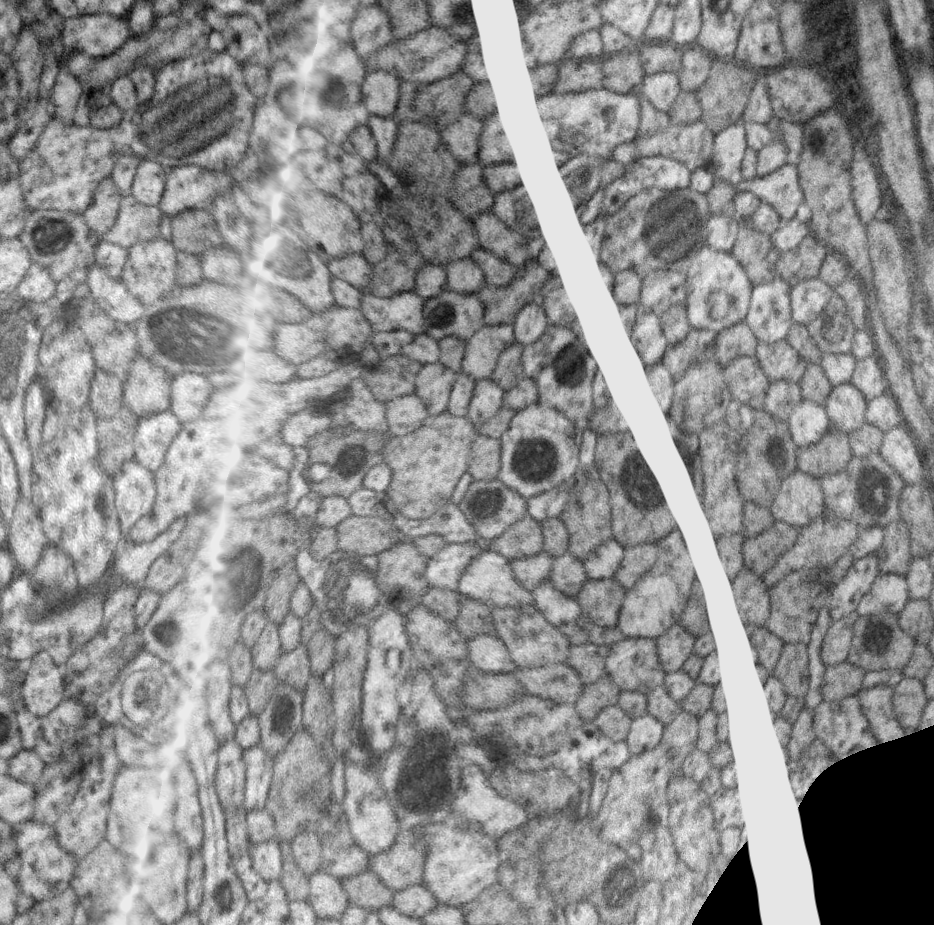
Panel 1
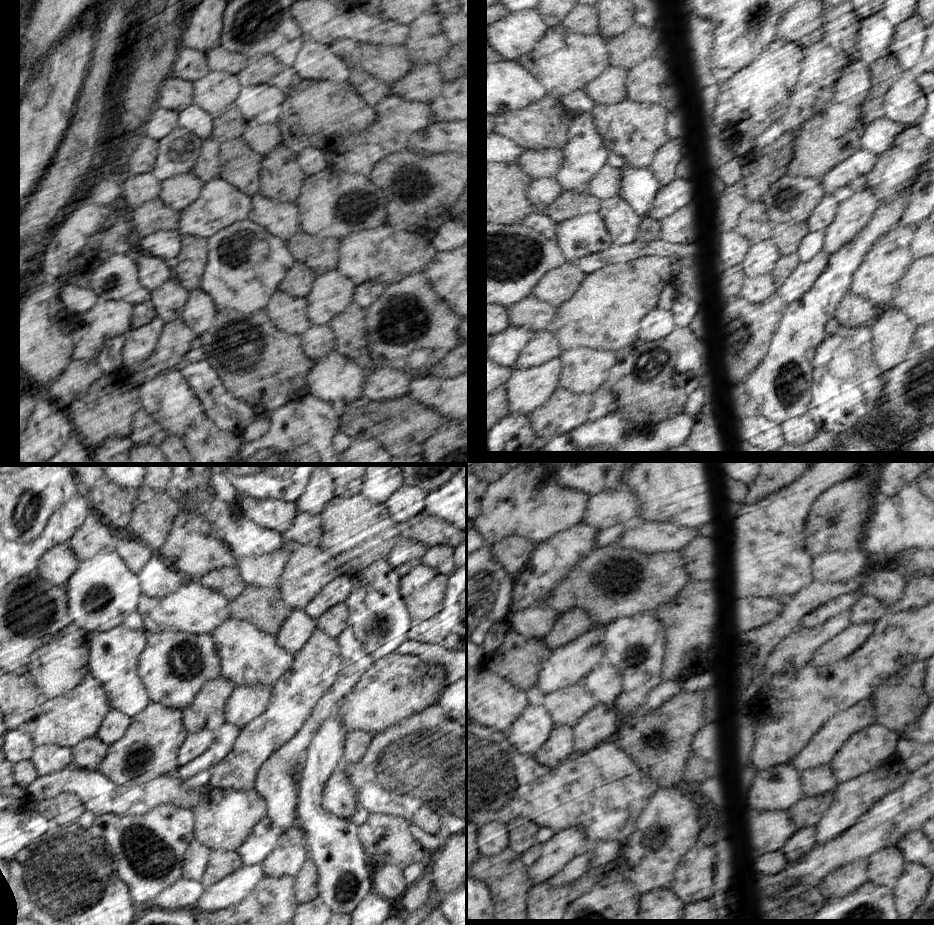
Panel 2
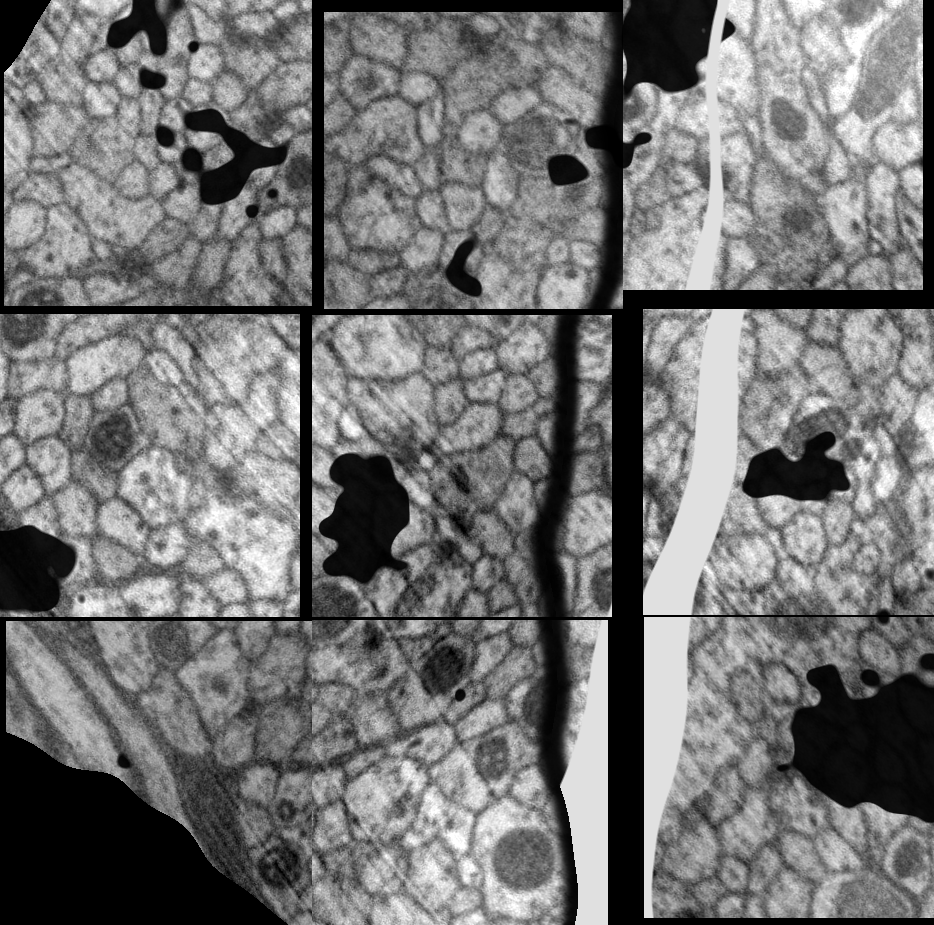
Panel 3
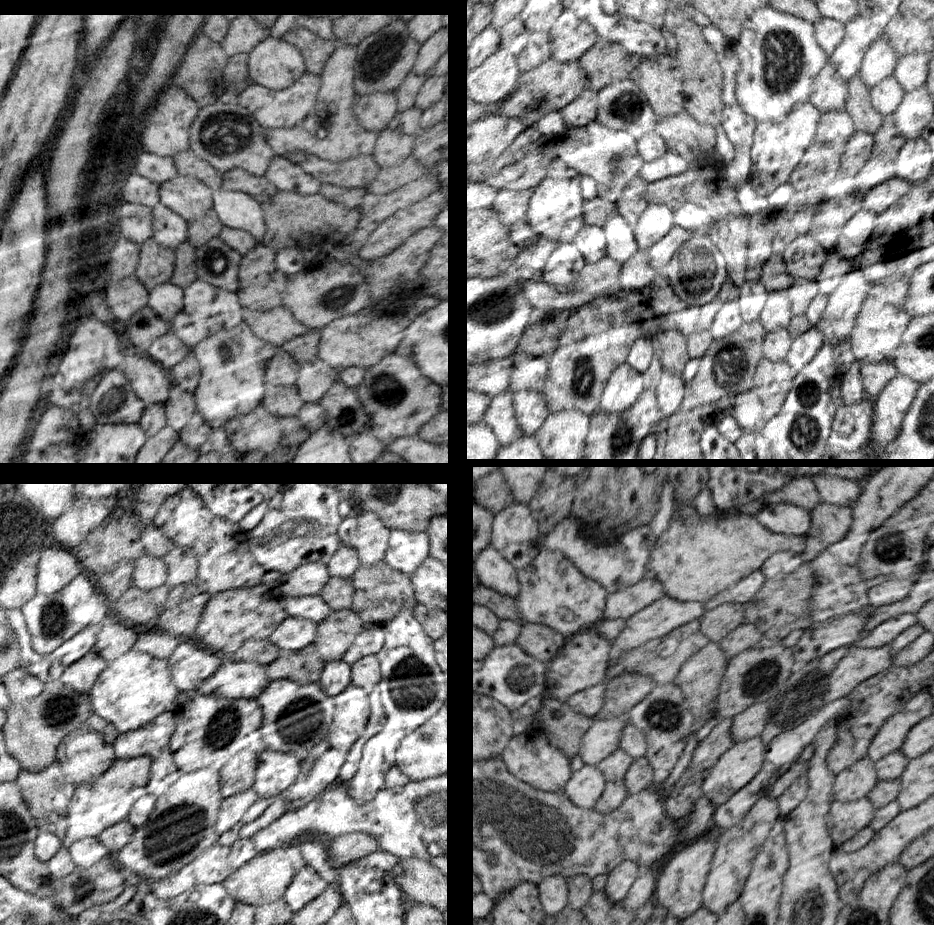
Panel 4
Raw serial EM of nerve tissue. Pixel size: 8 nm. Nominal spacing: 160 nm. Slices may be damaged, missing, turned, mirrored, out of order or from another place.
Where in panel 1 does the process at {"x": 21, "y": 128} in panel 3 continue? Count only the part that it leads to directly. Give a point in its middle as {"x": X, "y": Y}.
{"x": 875, "y": 702}

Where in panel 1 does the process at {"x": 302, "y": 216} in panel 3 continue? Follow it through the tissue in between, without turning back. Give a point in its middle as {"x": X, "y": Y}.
{"x": 565, "y": 578}

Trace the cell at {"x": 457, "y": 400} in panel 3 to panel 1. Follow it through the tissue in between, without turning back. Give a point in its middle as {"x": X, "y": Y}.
{"x": 507, "y": 372}

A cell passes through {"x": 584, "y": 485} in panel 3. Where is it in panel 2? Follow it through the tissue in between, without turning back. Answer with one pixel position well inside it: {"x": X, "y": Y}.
{"x": 512, "y": 553}

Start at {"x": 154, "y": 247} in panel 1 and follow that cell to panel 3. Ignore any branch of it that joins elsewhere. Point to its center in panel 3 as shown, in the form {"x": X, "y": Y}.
{"x": 779, "y": 503}

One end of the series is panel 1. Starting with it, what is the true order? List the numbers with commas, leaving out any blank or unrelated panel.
1, 2, 4, 3

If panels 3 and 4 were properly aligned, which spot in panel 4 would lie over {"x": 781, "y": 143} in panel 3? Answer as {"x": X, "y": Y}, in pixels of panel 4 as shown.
{"x": 873, "y": 549}

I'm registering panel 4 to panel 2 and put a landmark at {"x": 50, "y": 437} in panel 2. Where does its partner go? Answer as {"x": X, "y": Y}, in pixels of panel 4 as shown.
{"x": 63, "y": 569}

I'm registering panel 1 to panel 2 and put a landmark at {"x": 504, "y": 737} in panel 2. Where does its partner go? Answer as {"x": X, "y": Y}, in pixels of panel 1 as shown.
{"x": 163, "y": 165}

